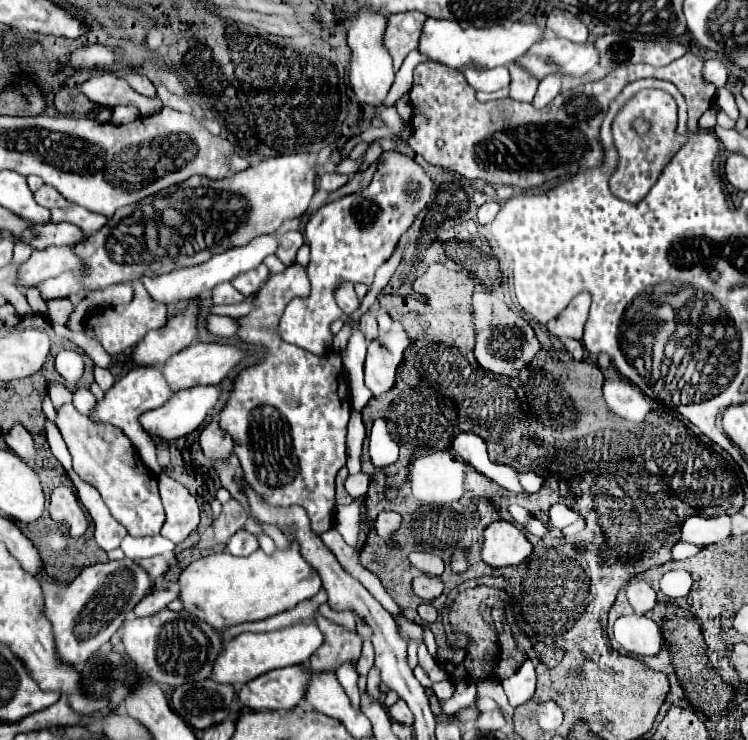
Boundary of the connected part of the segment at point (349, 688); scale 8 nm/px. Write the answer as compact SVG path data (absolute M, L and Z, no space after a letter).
M341 665L337 671L335 671L335 675L337 675L337 679L339 679L339 683L343 685L343 689L345 689L345 693L349 695L349 699L351 699L351 705L355 707L355 709L359 709L359 695L357 695L357 671L353 669L353 667L349 667L349 665Z

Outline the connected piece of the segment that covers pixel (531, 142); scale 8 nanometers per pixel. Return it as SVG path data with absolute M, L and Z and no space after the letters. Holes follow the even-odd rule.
M693 53L665 67L637 63L615 69L595 83L559 93L543 109L513 101L511 97L481 103L459 69L445 69L445 65L437 61L427 61L415 67L415 81L409 91L413 105L413 135L409 145L425 161L451 169L465 179L483 179L487 183L503 183L521 189L541 187L561 175L595 167L603 159L601 143L597 145L603 113L607 113L609 103L627 83L643 77L675 83L689 105L689 131L697 131L697 121L713 105L717 89L703 79L703 59ZM437 137L445 141L443 149L435 147Z

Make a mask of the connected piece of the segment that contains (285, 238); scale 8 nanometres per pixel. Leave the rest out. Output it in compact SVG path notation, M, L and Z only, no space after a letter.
M287 231L281 235L279 239L279 249L277 249L277 257L285 263L285 265L293 265L295 263L295 253L297 249L304 244L303 235L299 231Z

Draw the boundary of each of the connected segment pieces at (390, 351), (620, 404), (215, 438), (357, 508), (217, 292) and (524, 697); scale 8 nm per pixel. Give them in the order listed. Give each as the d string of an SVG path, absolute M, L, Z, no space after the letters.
M399 325L369 343L365 361L365 385L375 397L387 393L395 385L395 373L407 347L409 337Z
M607 379L603 397L617 417L631 423L643 423L651 411L651 399L627 379Z
M211 421L209 425L203 427L203 431L199 435L199 443L201 443L201 449L203 449L205 457L211 459L211 461L229 459L235 453L233 439L229 437L229 433L221 431L217 421Z
M357 501L351 505L337 505L333 527L351 547L357 547L361 539L361 505Z
M225 283L225 285L217 285L217 289L213 289L213 297L211 301L215 305L229 305L229 303L241 303L245 301L247 297L241 295L231 283Z
M527 659L513 677L503 679L501 683L503 683L505 695L509 697L509 703L513 707L529 701L535 691L535 665L533 665L533 661Z

